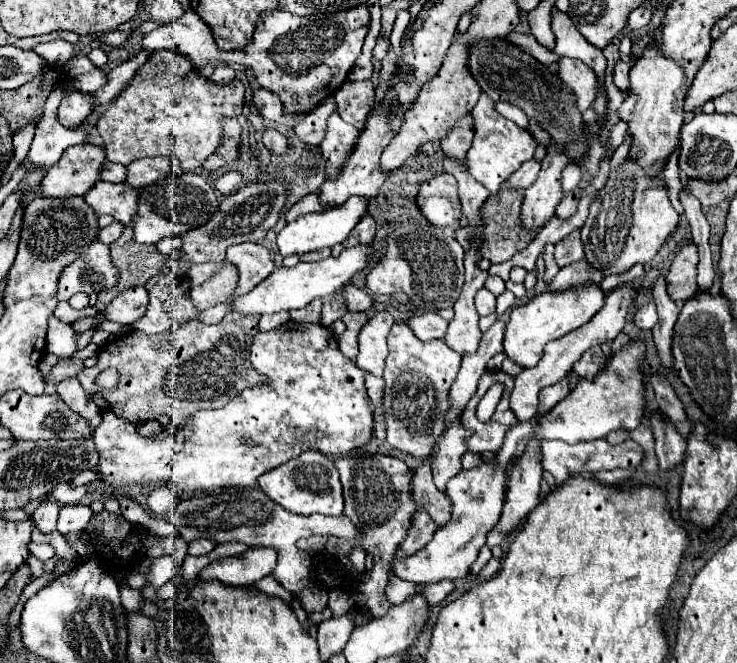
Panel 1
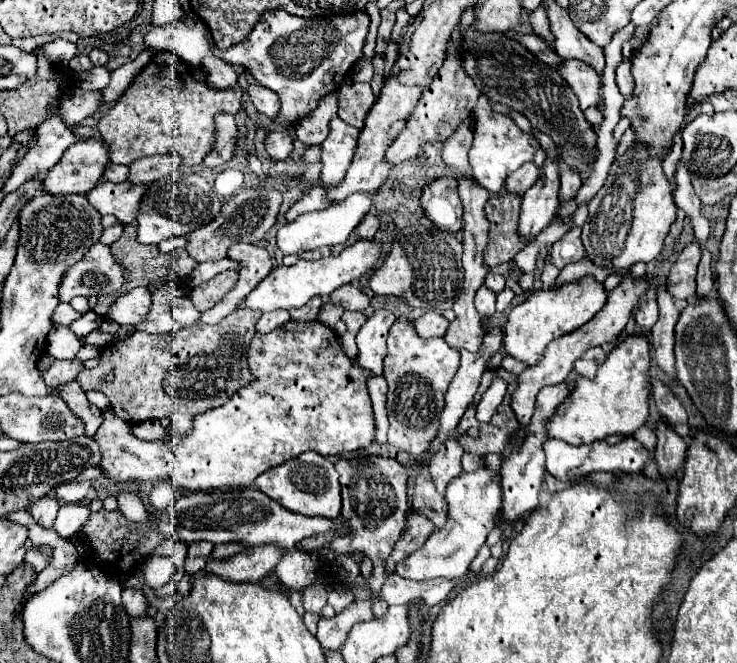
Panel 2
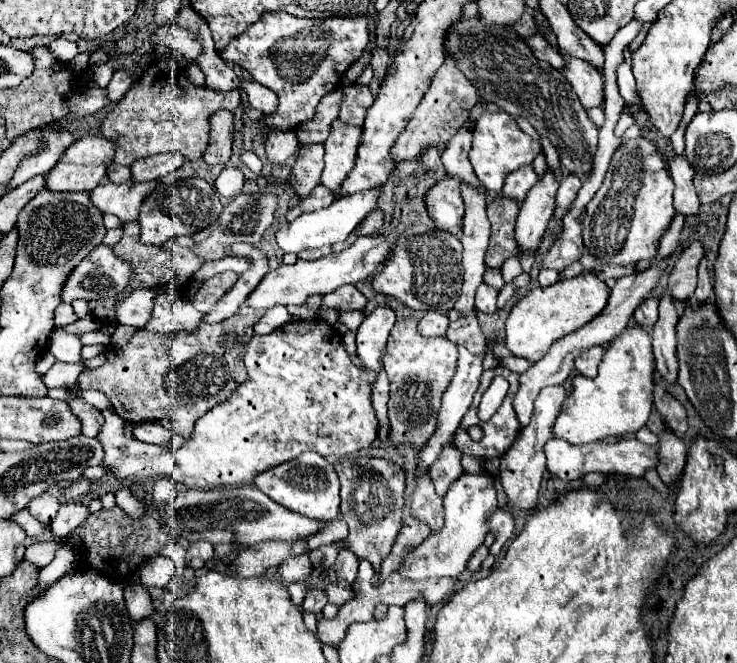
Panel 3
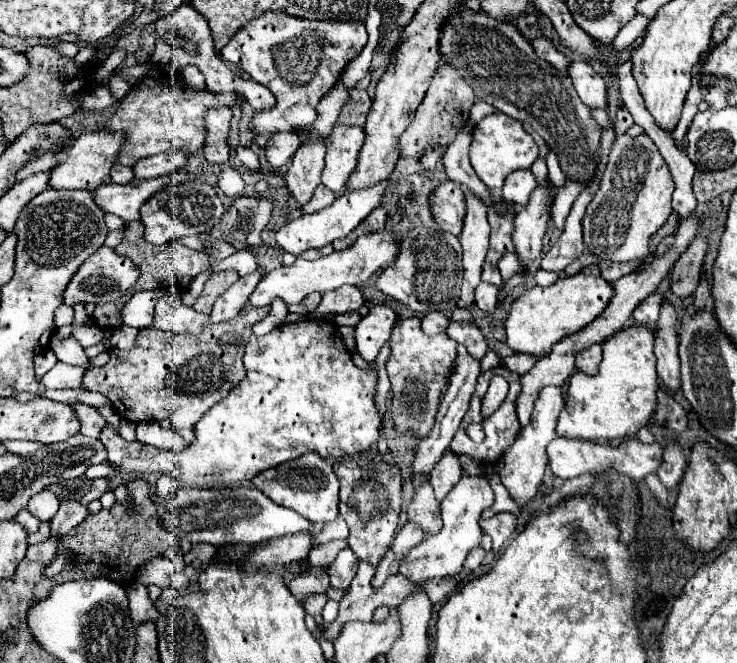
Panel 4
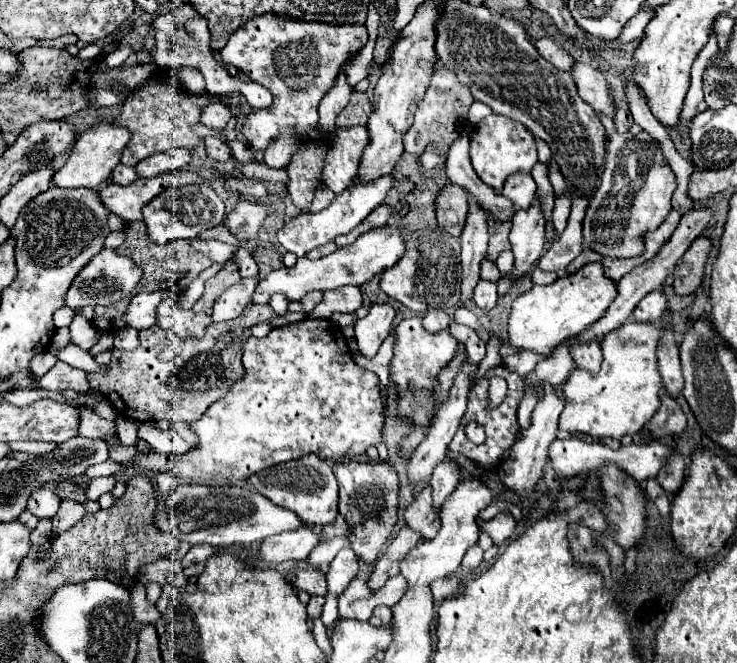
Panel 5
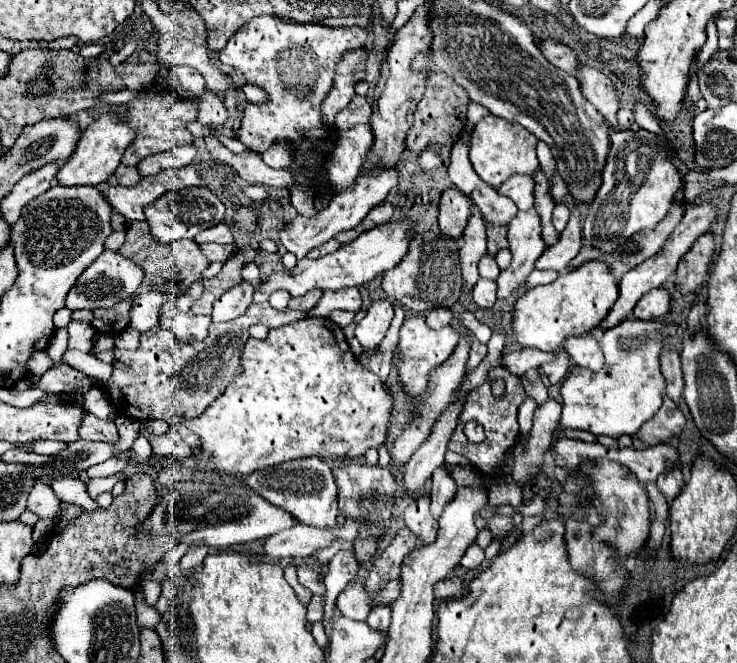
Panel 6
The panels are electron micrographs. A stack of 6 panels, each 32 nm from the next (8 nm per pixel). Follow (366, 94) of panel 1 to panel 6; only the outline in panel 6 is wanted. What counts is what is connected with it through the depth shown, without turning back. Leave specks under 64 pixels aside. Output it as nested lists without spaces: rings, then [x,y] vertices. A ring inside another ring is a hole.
[[[354,96],[350,104],[336,116],[336,128],[340,130],[350,130],[356,124],[366,124],[368,118],[372,116],[372,106],[366,100],[366,96]]]

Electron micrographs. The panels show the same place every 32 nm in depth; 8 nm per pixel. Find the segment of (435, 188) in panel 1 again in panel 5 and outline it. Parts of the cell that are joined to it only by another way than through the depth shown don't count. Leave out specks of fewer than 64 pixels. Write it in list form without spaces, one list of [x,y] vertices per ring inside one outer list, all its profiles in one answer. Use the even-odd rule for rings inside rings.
[[[446,184],[436,196],[436,220],[438,226],[452,234],[460,236],[464,228],[464,218],[468,216],[468,192],[456,184]]]

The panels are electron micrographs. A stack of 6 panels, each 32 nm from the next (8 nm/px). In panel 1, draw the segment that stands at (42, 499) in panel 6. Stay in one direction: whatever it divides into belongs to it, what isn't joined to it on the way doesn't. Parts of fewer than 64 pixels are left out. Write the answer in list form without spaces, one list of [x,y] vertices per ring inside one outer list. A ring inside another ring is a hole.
[[[44,500],[40,504],[40,508],[32,514],[32,520],[36,522],[36,526],[40,528],[42,534],[52,534],[56,530],[58,512],[60,512],[60,506],[56,500]]]

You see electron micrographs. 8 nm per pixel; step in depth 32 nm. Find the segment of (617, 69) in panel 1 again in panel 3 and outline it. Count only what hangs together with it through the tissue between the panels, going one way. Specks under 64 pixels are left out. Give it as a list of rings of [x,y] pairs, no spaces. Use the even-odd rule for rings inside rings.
[[[626,58],[626,60],[618,66],[616,74],[618,74],[618,88],[620,88],[622,98],[624,98],[626,102],[636,100],[636,82],[634,82],[634,78],[632,78],[630,58]]]

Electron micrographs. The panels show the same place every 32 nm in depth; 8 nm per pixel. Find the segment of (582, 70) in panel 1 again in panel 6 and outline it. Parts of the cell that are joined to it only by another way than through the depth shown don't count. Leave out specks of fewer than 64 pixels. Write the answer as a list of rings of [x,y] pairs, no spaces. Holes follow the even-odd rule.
[[[580,64],[576,72],[576,80],[580,84],[582,96],[606,118],[616,126],[616,112],[618,112],[618,96],[612,82],[596,68]]]

